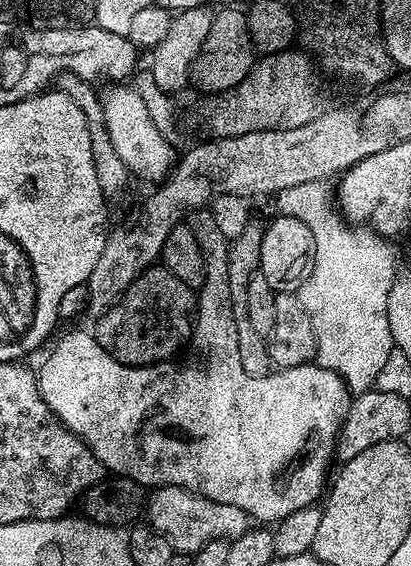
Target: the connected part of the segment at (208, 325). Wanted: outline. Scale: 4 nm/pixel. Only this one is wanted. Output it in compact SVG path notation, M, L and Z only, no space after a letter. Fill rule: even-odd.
M195 210L189 213L188 227L192 230L192 234L196 238L196 246L200 246L200 254L202 255L202 261L204 262L204 276L202 278L202 285L196 290L196 307L192 313L192 331L188 337L188 349L190 348L190 360L186 360L182 365L177 368L174 362L163 362L161 364L121 364L115 356L110 355L109 352L94 341L93 335L89 331L86 332L66 332L58 341L54 344L54 349L46 356L46 361L42 364L42 369L37 369L36 383L38 386L38 394L43 404L54 413L55 419L59 421L73 436L85 442L86 445L92 450L94 457L102 464L103 469L109 470L111 473L119 476L126 476L129 480L135 480L137 484L143 486L169 486L171 488L187 488L190 492L200 493L204 498L208 498L212 502L224 502L225 504L231 504L232 506L240 506L240 510L244 510L250 515L251 521L254 522L277 522L288 518L288 514L292 514L296 510L304 510L309 504L315 503L323 495L324 489L328 484L328 476L326 480L326 463L329 462L330 456L335 455L336 445L338 442L338 431L341 430L342 424L346 420L346 415L350 409L350 402L352 399L352 393L347 388L346 383L337 376L336 373L328 371L326 368L321 368L318 363L311 362L308 364L301 364L300 366L292 366L291 368L284 368L281 370L272 370L266 376L260 378L252 378L252 374L244 374L244 365L240 362L240 354L236 347L236 337L234 335L234 303L230 297L230 279L228 278L228 254L230 253L230 244L228 243L226 236L220 234L220 226L216 226L216 218L212 218L212 214L209 210Z

